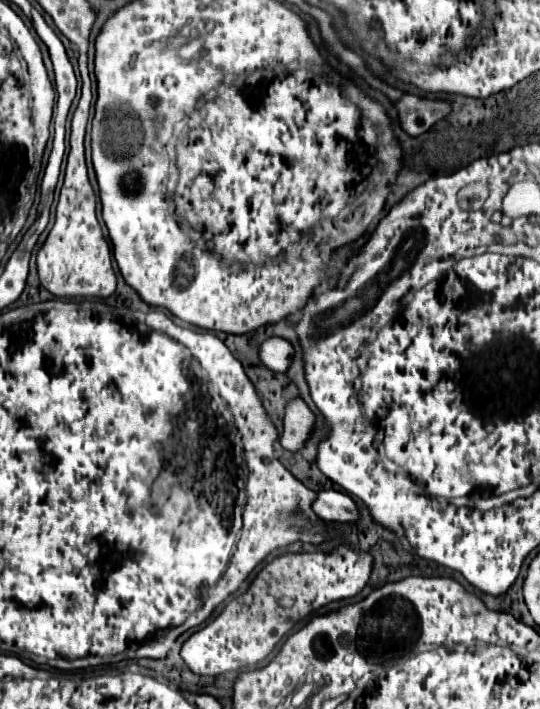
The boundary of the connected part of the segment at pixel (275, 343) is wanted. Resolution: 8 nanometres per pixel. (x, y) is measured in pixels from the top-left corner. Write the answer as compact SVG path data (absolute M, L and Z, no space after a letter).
M268 338L260 344L258 356L266 368L272 372L286 372L292 358L292 346L284 338Z

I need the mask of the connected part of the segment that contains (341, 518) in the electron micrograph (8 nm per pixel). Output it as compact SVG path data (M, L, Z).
M320 490L316 500L312 502L312 510L322 520L336 522L354 522L358 518L358 510L354 500L338 490Z

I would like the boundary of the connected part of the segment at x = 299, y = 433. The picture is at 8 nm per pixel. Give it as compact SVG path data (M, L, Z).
M292 398L286 402L282 422L284 422L284 430L280 436L280 444L282 448L296 452L312 430L314 414L310 412L310 408L302 398Z

